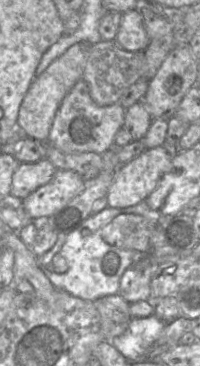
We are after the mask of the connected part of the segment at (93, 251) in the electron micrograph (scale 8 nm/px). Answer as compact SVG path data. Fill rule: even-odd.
M145 201L125 208L106 207L97 214L90 215L80 227L71 231L60 249L61 255L67 260L69 269L65 273L56 273L50 267L42 267L45 275L57 290L63 290L69 294L84 300L94 301L98 298L115 295L120 291L120 279L126 269L132 266L140 257L148 254L141 254L135 250L124 249L106 243L101 236L101 229L111 222L116 216L123 213L132 213L145 217L152 222L159 222L162 216L160 212L151 209ZM114 252L120 259L118 270L113 275L108 275L103 270L103 259L109 253Z

